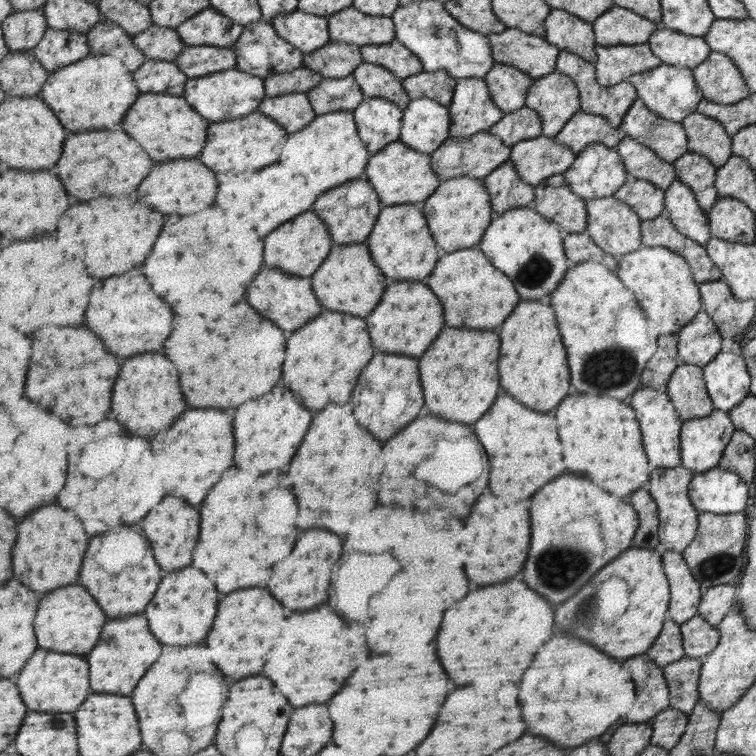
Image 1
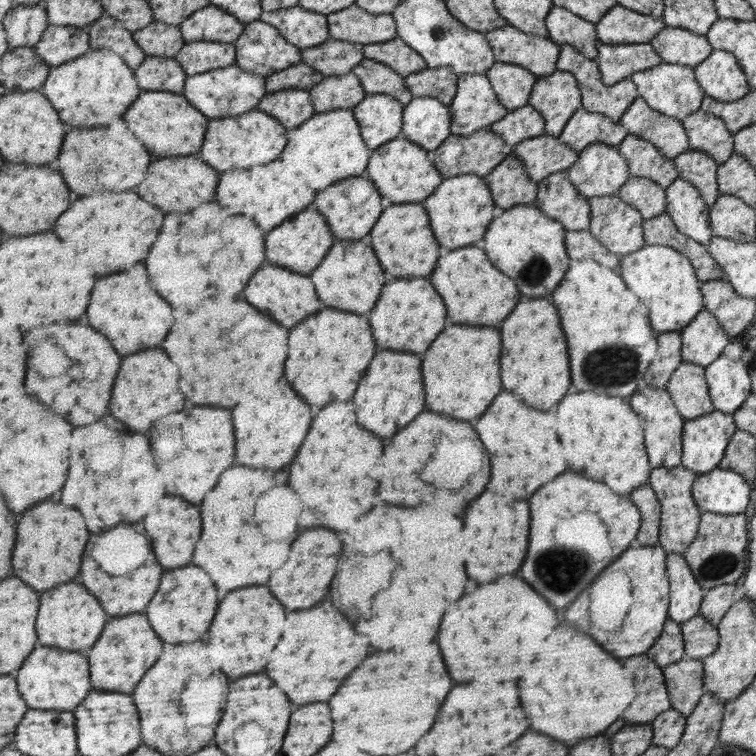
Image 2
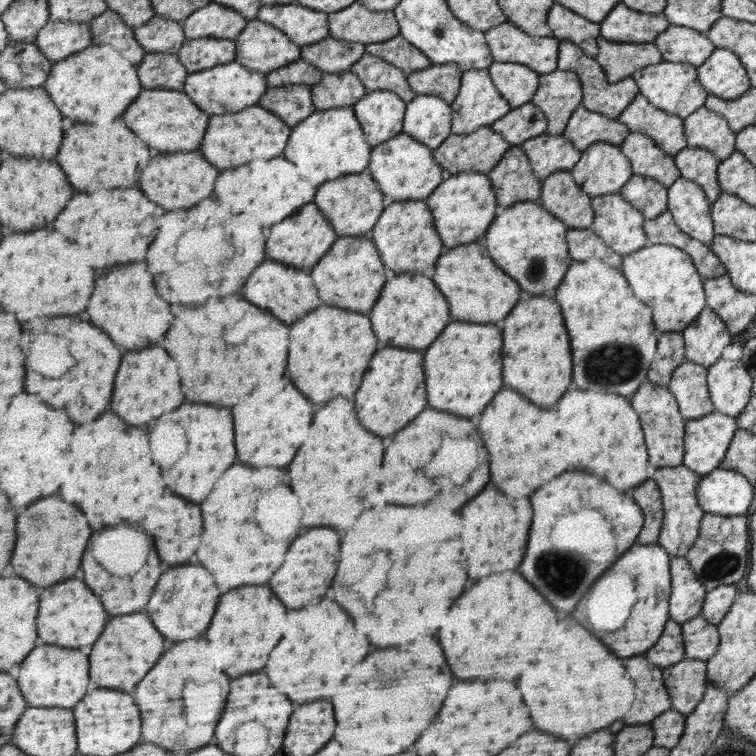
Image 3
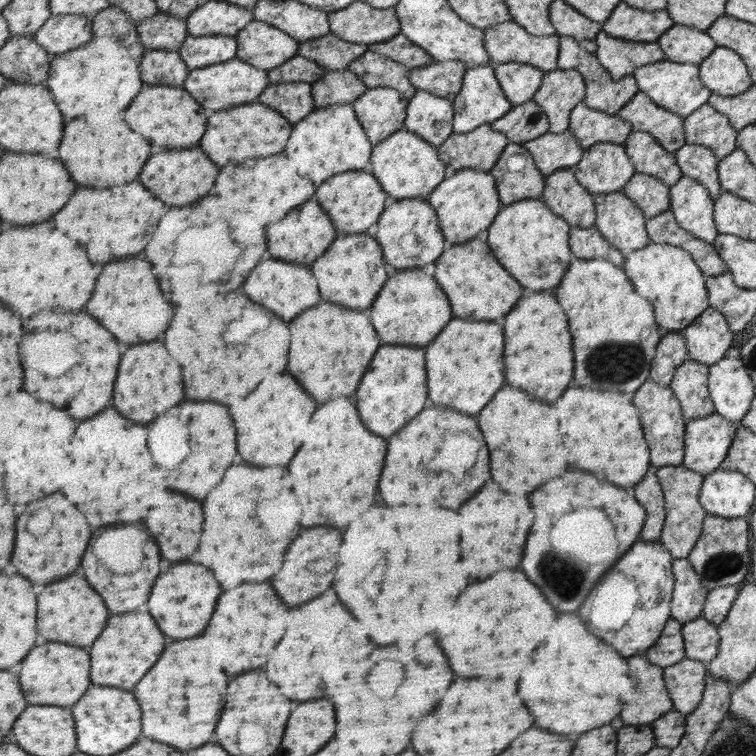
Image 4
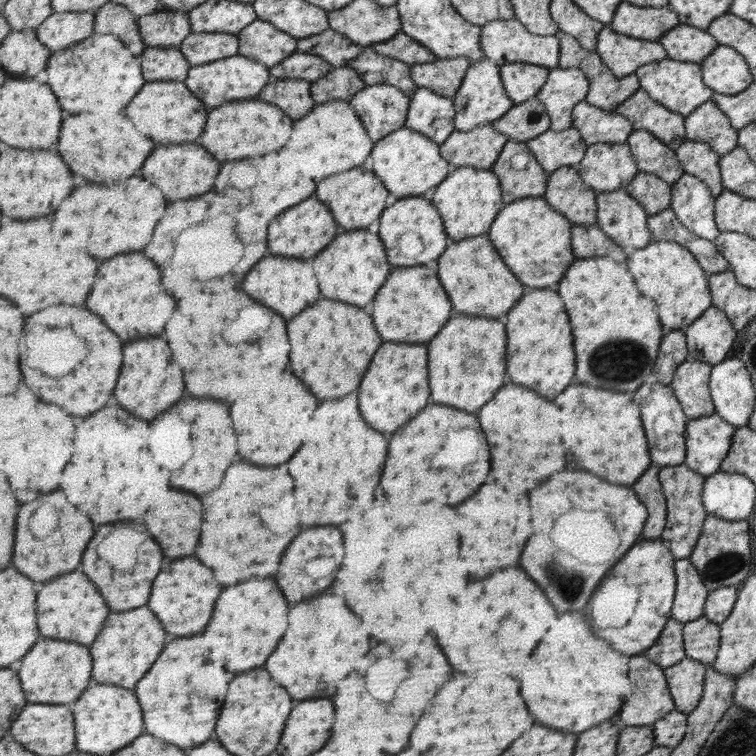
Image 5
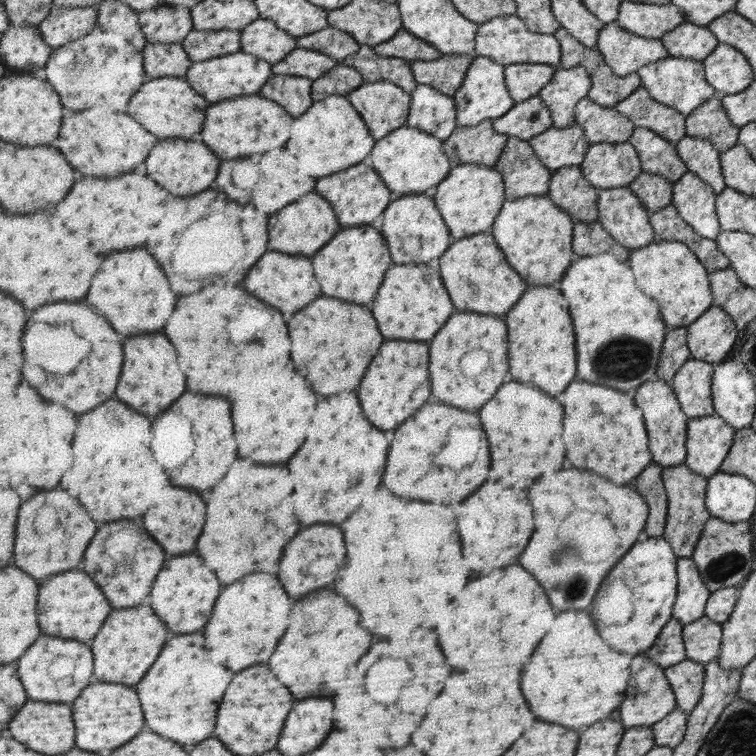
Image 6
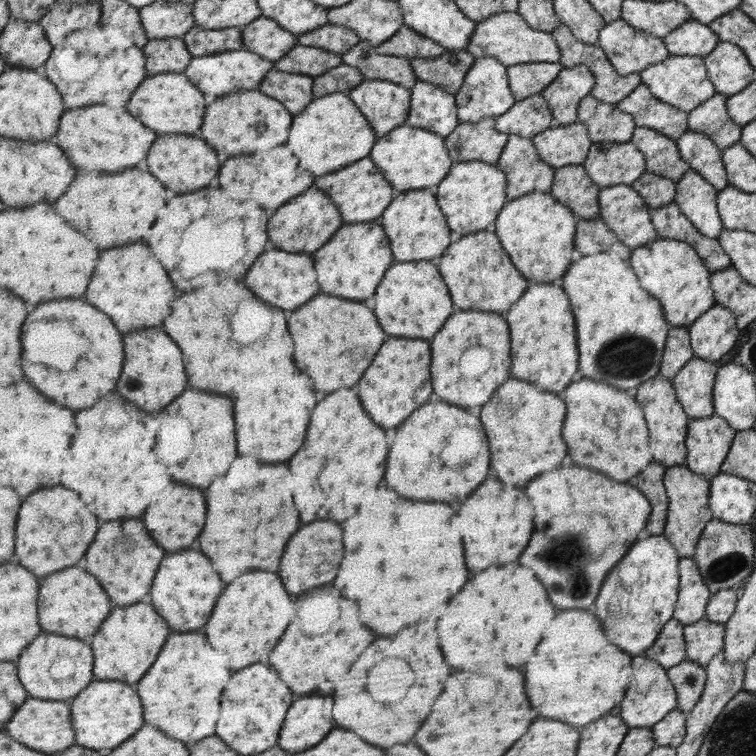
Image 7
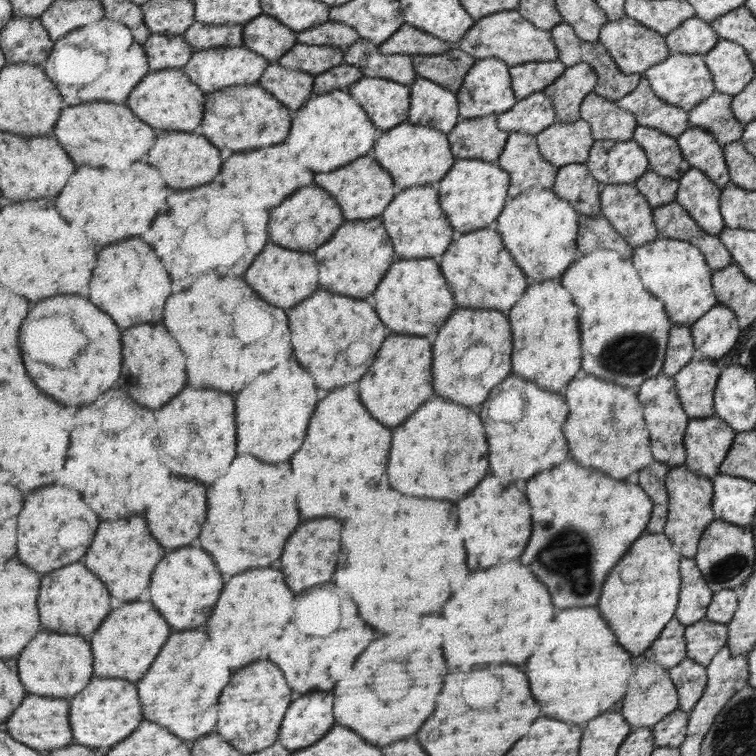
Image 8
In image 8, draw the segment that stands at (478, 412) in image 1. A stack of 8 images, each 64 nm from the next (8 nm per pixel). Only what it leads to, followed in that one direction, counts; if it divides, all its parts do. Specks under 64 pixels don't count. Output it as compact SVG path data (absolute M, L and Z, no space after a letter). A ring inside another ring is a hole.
M461 308L449 318L449 322L441 328L437 342L433 344L433 376L435 376L435 390L443 398L449 398L453 402L461 402L463 406L477 406L483 404L489 398L491 390L503 382L511 374L511 354L513 354L513 334L511 334L511 324L509 318L497 310L471 310L471 308ZM472 346L489 346L495 350L495 360L493 366L485 372L481 380L467 378L461 370L463 355Z

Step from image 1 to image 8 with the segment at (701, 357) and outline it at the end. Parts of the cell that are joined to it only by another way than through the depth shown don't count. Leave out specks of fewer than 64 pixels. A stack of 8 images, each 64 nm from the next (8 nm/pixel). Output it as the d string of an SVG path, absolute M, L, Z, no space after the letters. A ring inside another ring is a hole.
M716 303L692 326L693 349L702 353L707 361L721 358L737 342L739 326L733 312Z

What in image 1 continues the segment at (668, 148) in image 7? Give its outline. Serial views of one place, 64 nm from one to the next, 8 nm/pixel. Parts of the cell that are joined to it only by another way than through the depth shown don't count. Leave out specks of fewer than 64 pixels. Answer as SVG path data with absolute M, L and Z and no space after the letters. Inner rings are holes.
M627 135L616 147L624 159L628 176L654 183L662 191L677 180L675 167L665 162L649 146Z

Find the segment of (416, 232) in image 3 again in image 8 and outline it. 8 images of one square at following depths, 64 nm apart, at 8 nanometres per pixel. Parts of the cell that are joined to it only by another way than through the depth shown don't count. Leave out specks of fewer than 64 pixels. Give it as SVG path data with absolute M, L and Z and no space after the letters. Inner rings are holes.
M436 185L415 186L398 190L397 196L384 210L383 222L392 238L398 259L435 258L442 256L457 237L457 232L448 214L440 203L440 193Z

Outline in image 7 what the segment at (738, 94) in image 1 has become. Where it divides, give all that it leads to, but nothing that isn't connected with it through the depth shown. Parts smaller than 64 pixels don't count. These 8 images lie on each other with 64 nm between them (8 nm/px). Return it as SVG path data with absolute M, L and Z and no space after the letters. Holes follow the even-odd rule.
M718 41L702 61L709 82L717 93L737 94L755 78L743 51L731 42Z

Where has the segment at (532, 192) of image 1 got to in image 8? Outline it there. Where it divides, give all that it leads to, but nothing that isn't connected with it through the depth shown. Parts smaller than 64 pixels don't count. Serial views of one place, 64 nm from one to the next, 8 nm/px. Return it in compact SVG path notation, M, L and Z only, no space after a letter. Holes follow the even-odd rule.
M512 132L497 162L512 175L509 197L515 198L534 186L551 190L556 184L559 167L540 153L537 139L525 132Z

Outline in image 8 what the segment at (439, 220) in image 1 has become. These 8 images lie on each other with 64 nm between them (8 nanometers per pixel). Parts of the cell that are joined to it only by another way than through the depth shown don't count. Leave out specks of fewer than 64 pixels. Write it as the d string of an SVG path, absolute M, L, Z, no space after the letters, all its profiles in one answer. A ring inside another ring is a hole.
M456 159L453 168L436 184L440 193L440 203L448 214L457 234L467 234L479 229L492 228L504 212L512 185L512 175L498 163L484 159Z

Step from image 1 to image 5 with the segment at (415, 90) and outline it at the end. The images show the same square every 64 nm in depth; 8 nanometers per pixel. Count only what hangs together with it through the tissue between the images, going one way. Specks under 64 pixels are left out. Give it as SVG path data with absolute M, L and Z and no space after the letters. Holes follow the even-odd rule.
M465 57L441 58L435 62L414 64L412 77L418 87L429 87L445 98L455 98L472 62Z

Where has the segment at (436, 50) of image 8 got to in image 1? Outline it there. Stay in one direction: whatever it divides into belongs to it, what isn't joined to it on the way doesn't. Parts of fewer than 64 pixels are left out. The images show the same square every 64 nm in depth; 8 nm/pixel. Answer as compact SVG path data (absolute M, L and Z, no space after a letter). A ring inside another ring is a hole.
M400 40L384 45L365 45L361 50L364 62L384 66L397 78L409 78L424 71L422 60Z

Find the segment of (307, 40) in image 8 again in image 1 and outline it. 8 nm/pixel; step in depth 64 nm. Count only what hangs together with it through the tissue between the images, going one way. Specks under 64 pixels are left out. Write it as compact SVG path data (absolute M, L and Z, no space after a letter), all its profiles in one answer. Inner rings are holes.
M331 40L323 48L305 54L303 65L324 78L345 78L363 62L361 46Z

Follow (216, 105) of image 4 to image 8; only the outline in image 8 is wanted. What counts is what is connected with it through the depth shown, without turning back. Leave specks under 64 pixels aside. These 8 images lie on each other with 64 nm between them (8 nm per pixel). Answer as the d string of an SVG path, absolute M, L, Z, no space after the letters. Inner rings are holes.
M220 46L219 48L195 52L192 60L182 69L194 83L197 83L197 86L201 86L201 90L205 90L206 96L212 96L219 89L225 89L229 86L258 84L270 63L264 55L257 54L257 51L251 50L249 47Z

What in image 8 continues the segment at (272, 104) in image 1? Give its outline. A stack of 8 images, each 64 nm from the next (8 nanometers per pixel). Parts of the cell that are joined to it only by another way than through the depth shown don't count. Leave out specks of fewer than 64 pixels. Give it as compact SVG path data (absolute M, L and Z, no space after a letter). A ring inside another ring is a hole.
M271 62L258 84L276 95L290 111L305 106L314 94L316 75L302 70L285 68L280 62Z

